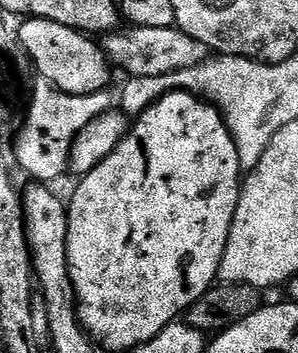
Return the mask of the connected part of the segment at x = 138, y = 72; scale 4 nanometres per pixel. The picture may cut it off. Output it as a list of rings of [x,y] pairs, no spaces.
[[[134,25],[126,34],[113,32],[104,39],[103,49],[114,67],[122,66],[129,78],[146,78],[147,76],[167,76],[183,68],[193,68],[211,51],[199,40],[184,34],[180,28],[143,27]]]

